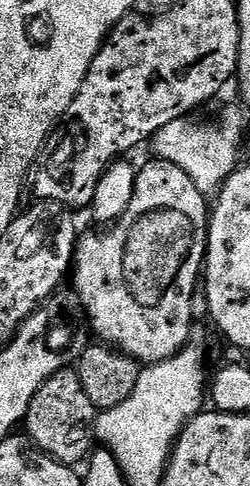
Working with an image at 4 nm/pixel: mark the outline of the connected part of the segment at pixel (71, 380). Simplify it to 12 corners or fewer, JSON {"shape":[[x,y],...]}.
{"shape":[[60,371],[28,406],[24,432],[78,466],[96,444],[96,409],[77,371]]}

